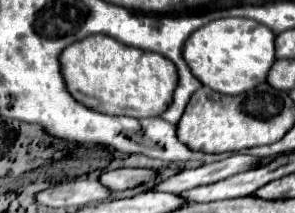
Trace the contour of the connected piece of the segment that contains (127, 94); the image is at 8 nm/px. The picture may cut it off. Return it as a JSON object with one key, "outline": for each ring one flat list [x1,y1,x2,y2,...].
{"outline":[[92,35,82,41,72,43,62,51,62,73,66,79,68,91,86,107,92,107,94,111,108,113,108,115,128,115,128,117,158,117,170,107,174,99,174,87,178,85,178,69,170,59,158,55,158,53,148,53,138,47,124,45,116,41,110,35]]}

